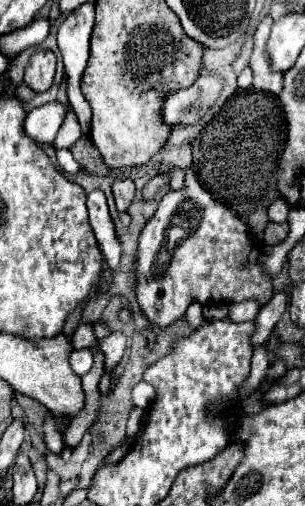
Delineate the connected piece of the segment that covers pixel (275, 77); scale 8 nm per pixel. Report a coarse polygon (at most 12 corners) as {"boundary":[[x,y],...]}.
{"boundary":[[272,18],[254,32],[250,56],[255,90],[278,94],[282,74],[266,54]]}

